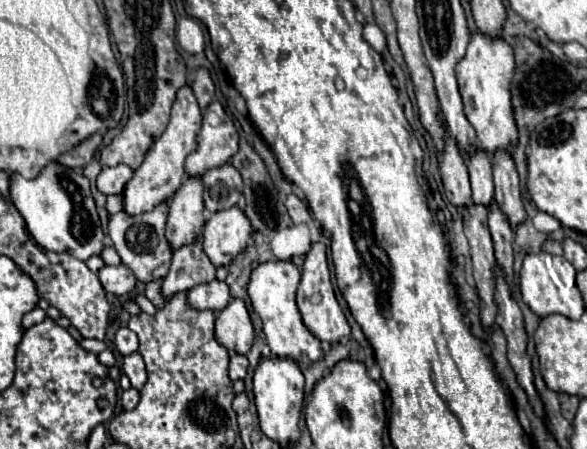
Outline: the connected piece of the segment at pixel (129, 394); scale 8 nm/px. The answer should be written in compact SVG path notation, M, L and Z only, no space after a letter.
M128 388L128 390L124 390L124 392L122 392L122 396L120 396L120 408L122 408L124 412L134 410L134 408L136 408L136 404L138 404L138 400L140 400L138 390Z

